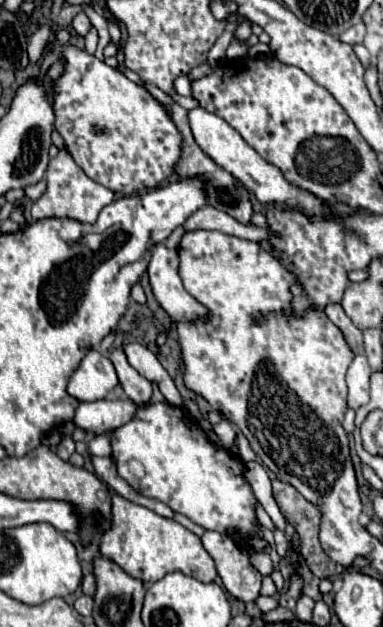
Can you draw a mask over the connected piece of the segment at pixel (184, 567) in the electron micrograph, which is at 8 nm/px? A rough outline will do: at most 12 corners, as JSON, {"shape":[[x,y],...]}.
{"shape":[[113,496],[101,554],[129,576],[213,582],[201,538]]}

